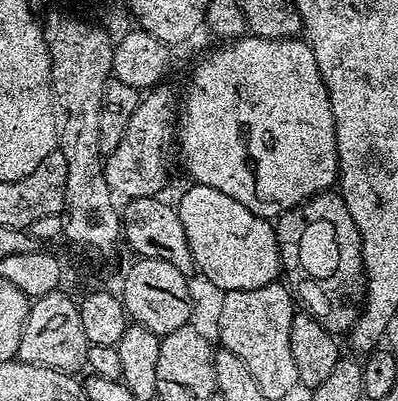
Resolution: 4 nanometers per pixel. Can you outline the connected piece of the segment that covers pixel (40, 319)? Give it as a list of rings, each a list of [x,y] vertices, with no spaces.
[[[56,289],[42,298],[33,299],[18,345],[17,361],[67,372],[77,371],[77,366],[85,363],[88,343],[84,336],[84,323],[80,321],[78,302],[62,293],[61,289]]]

